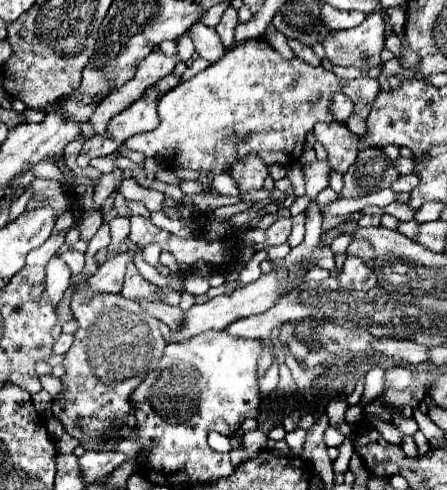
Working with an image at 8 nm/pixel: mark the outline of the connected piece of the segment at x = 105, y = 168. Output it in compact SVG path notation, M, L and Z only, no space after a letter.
M110 154L110 156L106 156L106 158L94 158L94 160L90 162L90 166L96 168L98 172L112 172L116 156L118 156L118 154Z

